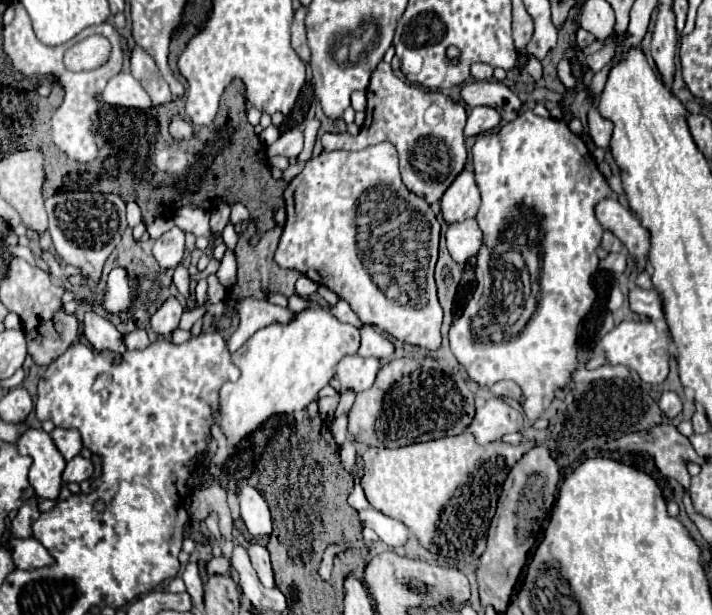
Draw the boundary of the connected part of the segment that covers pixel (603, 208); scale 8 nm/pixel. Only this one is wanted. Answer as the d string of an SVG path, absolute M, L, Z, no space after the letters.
M611 196L595 206L595 216L605 230L613 232L625 244L637 266L647 264L649 236L639 218L629 208L623 208L617 198Z

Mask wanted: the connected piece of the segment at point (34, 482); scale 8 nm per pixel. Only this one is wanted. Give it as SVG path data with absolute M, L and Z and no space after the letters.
M27 428L15 442L23 454L33 458L29 470L29 482L39 498L55 500L61 490L61 474L65 468L65 458L55 448L51 436L39 428Z

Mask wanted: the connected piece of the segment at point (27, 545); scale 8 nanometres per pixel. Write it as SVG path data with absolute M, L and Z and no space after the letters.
M7 524L5 546L11 552L11 560L15 568L31 570L31 568L41 568L43 564L51 564L51 556L47 556L47 550L35 538L13 536L9 524Z

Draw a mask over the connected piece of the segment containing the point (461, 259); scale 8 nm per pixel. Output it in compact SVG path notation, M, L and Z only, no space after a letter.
M475 218L447 226L447 248L453 256L453 260L461 268L467 264L467 260L471 260L475 256L475 252L479 252L481 238L483 238L483 234L479 232Z

